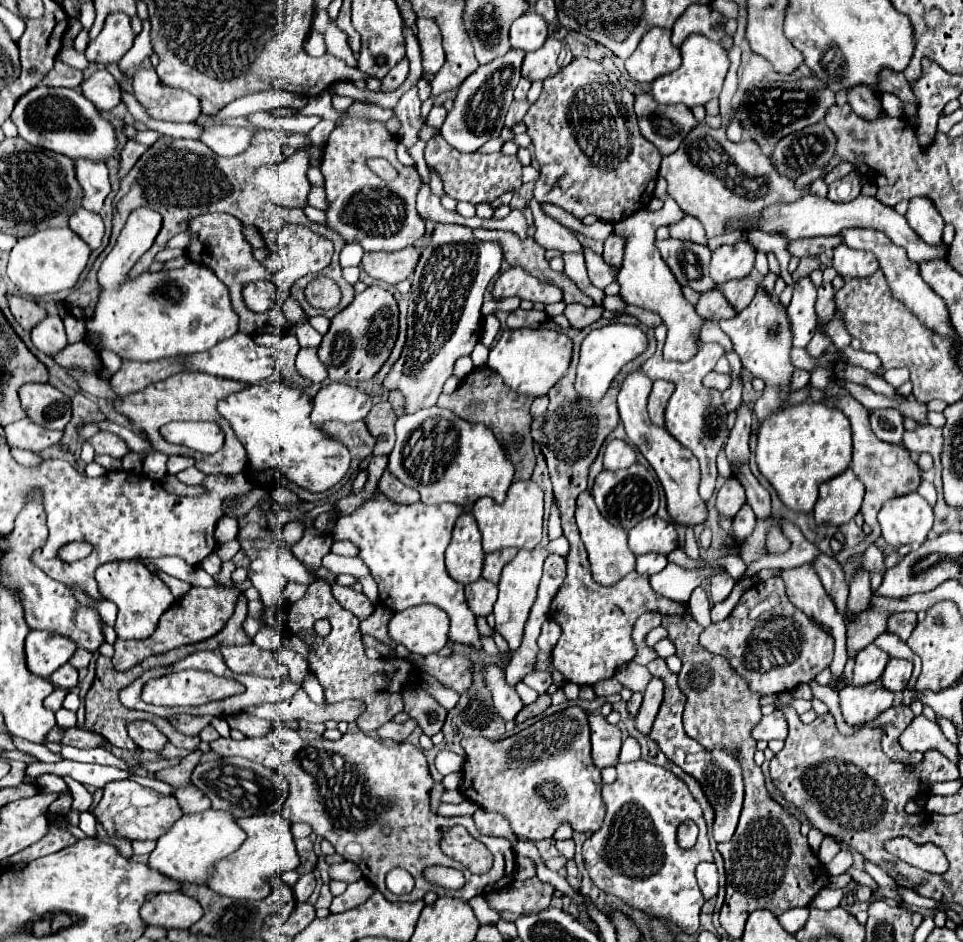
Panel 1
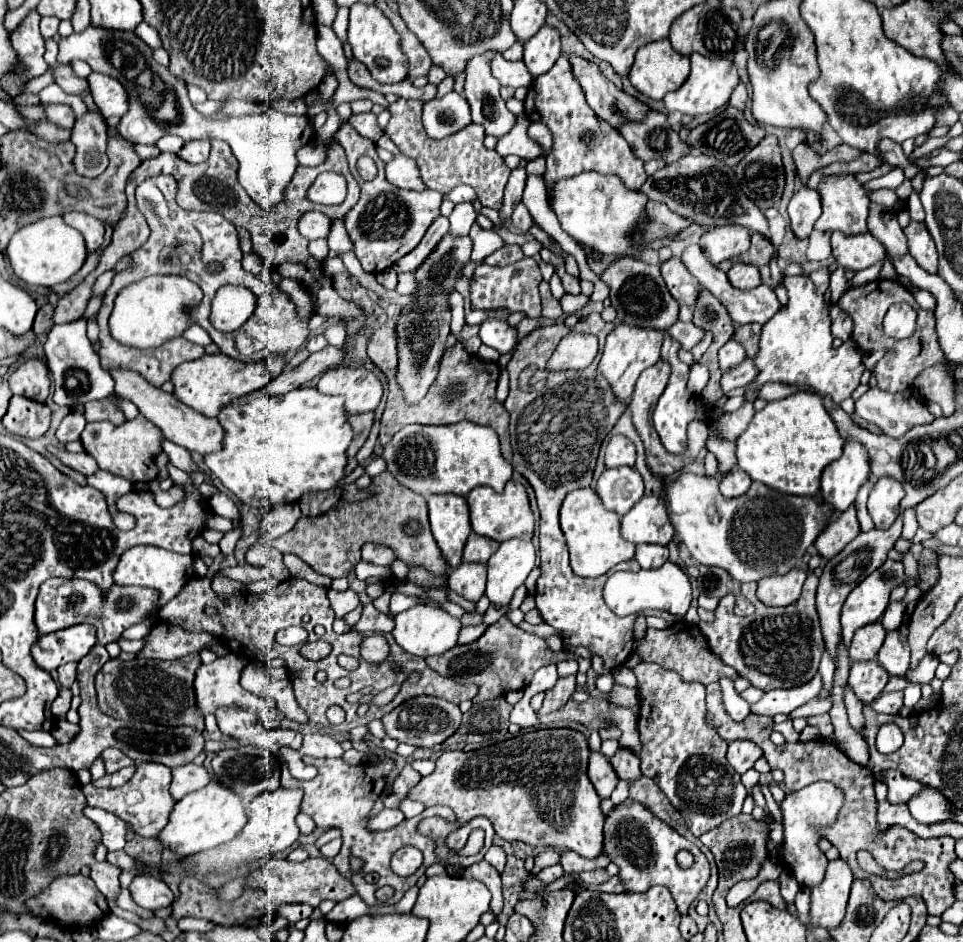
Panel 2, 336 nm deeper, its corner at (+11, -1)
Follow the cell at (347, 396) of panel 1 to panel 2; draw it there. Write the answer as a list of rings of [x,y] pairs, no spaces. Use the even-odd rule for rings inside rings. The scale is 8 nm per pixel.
[[[338,366],[322,374],[318,382],[322,394],[340,394],[346,398],[348,414],[372,412],[382,398],[382,382],[366,368]]]

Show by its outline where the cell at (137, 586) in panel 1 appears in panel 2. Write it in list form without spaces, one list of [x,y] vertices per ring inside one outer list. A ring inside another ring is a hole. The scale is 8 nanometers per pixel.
[[[134,546],[130,550],[126,550],[126,554],[122,554],[118,568],[114,572],[114,582],[120,586],[126,584],[134,584],[134,586],[148,586],[148,588],[156,588],[160,590],[160,606],[164,606],[170,598],[174,598],[174,594],[178,594],[178,590],[194,576],[194,556],[182,556],[182,554],[174,554],[168,552],[164,548],[158,546]]]

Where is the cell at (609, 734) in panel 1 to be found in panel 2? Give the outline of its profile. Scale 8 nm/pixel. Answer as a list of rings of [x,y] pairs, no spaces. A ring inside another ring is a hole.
[[[600,752],[590,754],[590,766],[588,766],[588,778],[594,784],[600,798],[610,798],[612,790],[618,784],[618,776],[614,774],[608,758]]]

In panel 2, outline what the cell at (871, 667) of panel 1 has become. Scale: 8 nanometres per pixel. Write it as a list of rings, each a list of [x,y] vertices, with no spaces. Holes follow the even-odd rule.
[[[880,620],[858,628],[852,638],[852,644],[850,644],[850,660],[858,662],[858,660],[876,658],[880,646],[884,642],[884,636],[886,636],[886,630],[882,628]]]

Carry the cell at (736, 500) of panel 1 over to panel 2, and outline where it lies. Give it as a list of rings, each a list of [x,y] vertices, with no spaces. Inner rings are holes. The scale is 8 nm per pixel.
[[[734,470],[728,476],[722,478],[720,482],[720,492],[726,498],[734,498],[734,496],[742,496],[752,484],[752,478],[744,472],[744,470]]]

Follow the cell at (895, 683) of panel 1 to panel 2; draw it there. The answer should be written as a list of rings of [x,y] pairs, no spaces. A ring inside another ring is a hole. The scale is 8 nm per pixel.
[[[890,630],[878,652],[878,662],[890,676],[904,676],[910,668],[910,646],[900,630]]]

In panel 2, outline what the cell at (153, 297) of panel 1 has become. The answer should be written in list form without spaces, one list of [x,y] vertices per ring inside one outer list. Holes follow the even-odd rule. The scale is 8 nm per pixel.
[[[148,276],[136,284],[126,286],[114,302],[110,316],[110,332],[124,346],[134,348],[154,348],[170,338],[182,336],[182,330],[190,326],[186,318],[186,308],[196,306],[202,300],[202,290],[198,284],[184,276]]]

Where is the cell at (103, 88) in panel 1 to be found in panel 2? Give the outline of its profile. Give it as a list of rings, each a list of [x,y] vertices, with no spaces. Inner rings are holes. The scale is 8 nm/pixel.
[[[92,72],[88,76],[88,82],[90,82],[94,102],[100,108],[100,112],[104,114],[104,118],[110,118],[110,116],[120,118],[128,112],[128,96],[118,80],[114,80],[106,74]]]

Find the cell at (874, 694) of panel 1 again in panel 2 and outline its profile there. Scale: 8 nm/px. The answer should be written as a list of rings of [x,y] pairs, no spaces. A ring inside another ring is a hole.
[[[864,660],[864,662],[854,662],[850,666],[848,684],[862,702],[870,704],[882,694],[888,678],[890,674],[876,660]]]

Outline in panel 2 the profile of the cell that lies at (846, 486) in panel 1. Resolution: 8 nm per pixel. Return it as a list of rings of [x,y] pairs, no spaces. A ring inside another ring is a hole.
[[[846,440],[844,454],[822,472],[822,498],[838,512],[844,512],[856,500],[860,486],[870,478],[870,456],[856,440]]]

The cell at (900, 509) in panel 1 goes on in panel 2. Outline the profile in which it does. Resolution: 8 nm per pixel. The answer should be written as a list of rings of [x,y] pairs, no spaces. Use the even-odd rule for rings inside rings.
[[[890,476],[878,478],[868,496],[868,514],[872,516],[876,528],[890,528],[900,514],[900,500],[904,498],[904,488],[898,480]]]

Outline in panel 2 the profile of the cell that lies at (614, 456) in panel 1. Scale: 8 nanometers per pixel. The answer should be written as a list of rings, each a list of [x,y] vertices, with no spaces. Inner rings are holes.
[[[612,436],[606,448],[606,466],[620,468],[620,466],[634,466],[636,462],[636,448],[626,436]]]

